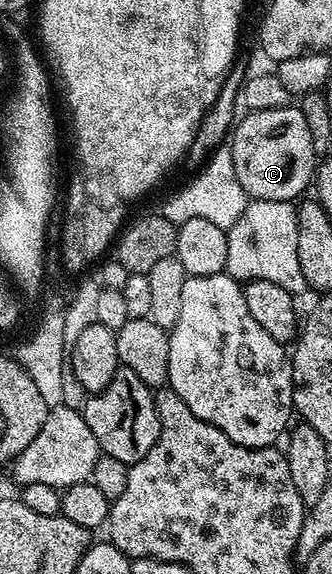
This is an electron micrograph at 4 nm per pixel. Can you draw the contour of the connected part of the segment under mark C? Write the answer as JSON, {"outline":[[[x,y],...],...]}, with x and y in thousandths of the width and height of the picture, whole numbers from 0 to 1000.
{"outline":[[[877,179],[807,193],[744,195],[738,202],[687,239],[699,291],[711,291],[723,326],[735,326],[744,345],[768,350],[895,352],[952,308],[952,268],[910,192]]]}

